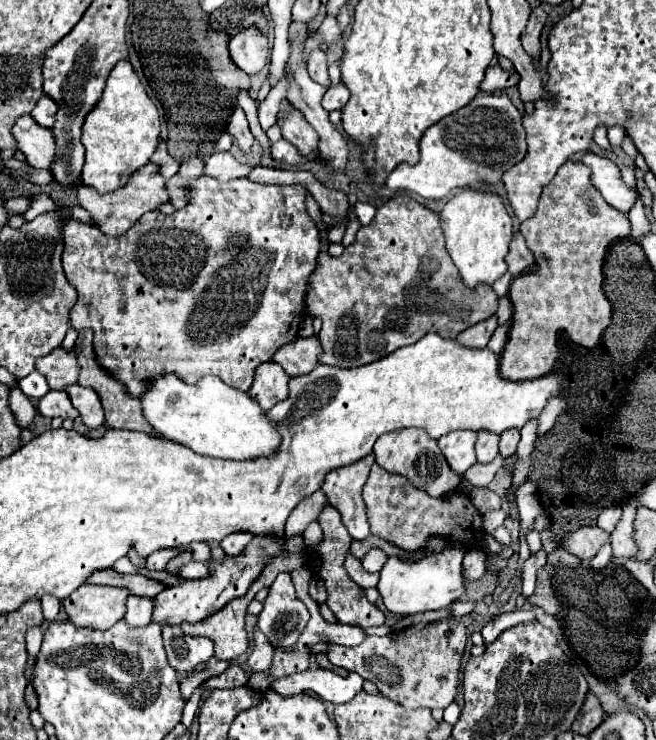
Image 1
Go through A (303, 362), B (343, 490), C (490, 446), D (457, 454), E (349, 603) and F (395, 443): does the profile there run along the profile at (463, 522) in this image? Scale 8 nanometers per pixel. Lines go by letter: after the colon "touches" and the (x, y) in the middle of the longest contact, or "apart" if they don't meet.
A: apart
B: touches (364, 501)
C: apart
D: apart
E: apart
F: touches (412, 483)

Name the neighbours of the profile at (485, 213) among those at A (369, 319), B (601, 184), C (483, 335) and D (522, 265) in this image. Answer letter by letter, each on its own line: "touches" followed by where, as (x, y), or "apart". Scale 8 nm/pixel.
A: touches (454, 262)
B: apart
C: apart
D: touches (508, 252)

